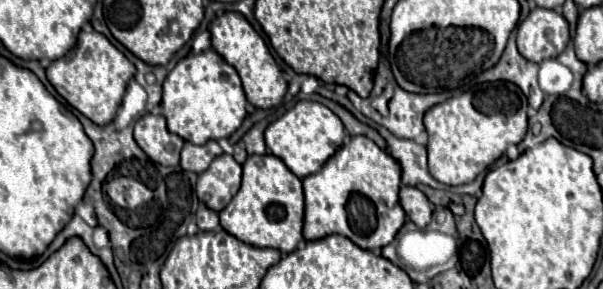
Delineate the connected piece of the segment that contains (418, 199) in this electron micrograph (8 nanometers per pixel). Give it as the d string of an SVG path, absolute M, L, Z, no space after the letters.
M400 187L400 205L410 221L414 221L420 229L424 229L430 223L432 207L426 199L426 195L416 187Z

